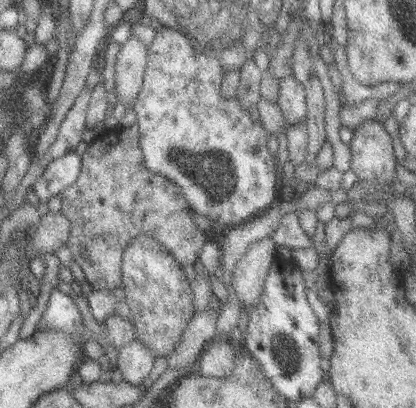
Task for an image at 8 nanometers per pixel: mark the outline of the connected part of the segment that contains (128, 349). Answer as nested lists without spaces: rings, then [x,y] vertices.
[[[135,339],[123,344],[117,350],[115,369],[122,375],[122,381],[132,386],[139,386],[147,377],[154,364],[151,350]]]

